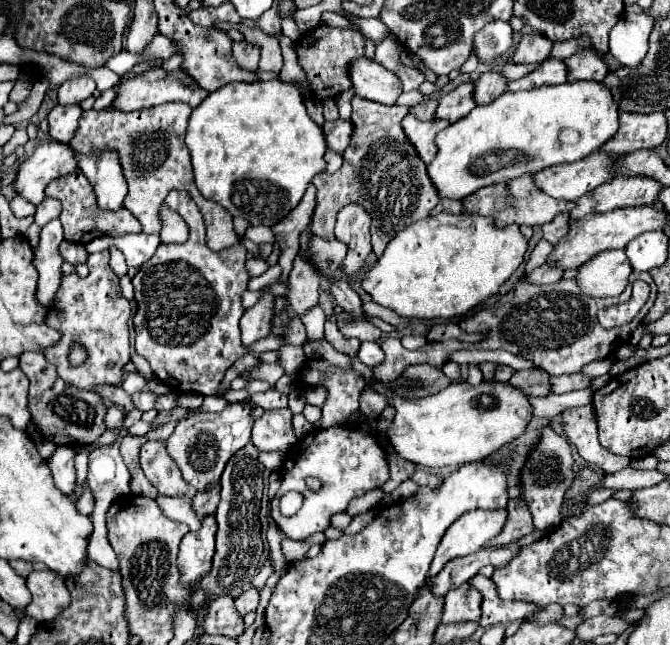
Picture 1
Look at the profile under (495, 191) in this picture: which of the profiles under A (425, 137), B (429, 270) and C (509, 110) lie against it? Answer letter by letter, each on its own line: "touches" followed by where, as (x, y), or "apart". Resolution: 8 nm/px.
A: apart
B: touches (491, 218)
C: touches (497, 183)

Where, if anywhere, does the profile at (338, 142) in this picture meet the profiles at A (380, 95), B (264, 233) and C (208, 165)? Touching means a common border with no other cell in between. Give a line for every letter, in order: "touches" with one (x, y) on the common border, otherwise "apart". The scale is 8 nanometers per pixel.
A: apart
B: apart
C: touches (324, 138)

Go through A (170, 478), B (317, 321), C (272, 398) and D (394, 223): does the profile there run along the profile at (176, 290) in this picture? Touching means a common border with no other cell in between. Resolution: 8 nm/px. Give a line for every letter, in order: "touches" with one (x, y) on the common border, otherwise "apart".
A: apart
B: touches (304, 327)
C: apart
D: apart

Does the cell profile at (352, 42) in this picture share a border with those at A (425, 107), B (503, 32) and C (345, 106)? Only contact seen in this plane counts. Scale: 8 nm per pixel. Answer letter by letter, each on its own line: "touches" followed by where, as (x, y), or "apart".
A: apart
B: apart
C: touches (343, 92)

